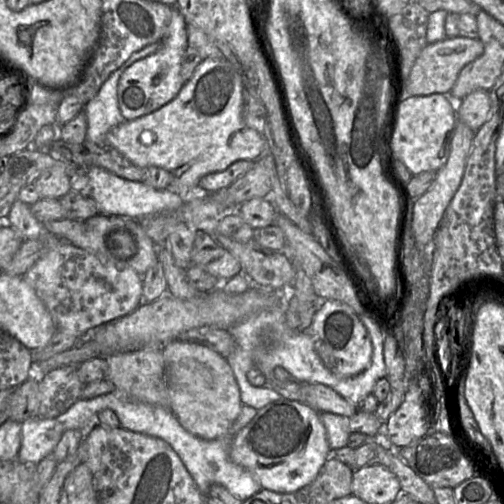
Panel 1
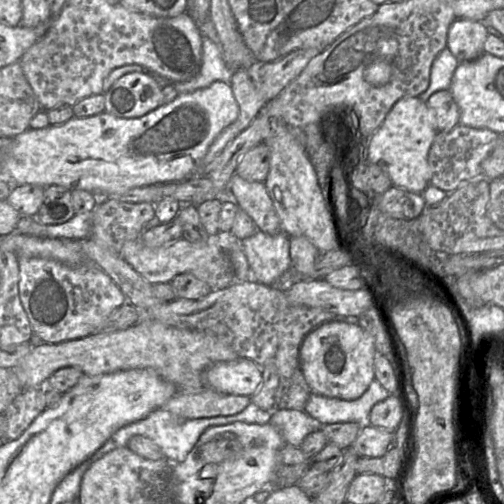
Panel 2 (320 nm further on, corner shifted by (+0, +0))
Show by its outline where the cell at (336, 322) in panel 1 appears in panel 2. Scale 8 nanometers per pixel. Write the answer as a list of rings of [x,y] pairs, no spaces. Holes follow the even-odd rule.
[[[335,319],[308,333],[300,346],[300,366],[312,393],[342,400],[361,397],[375,379],[376,348],[373,337],[357,324],[357,319]]]

